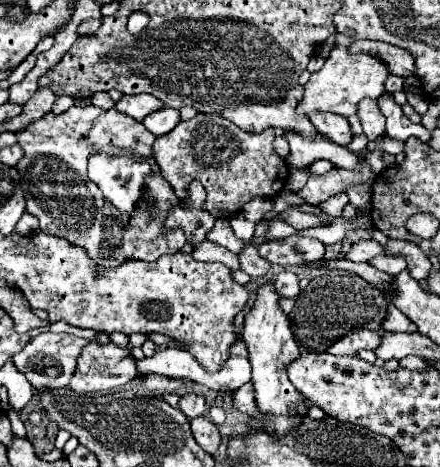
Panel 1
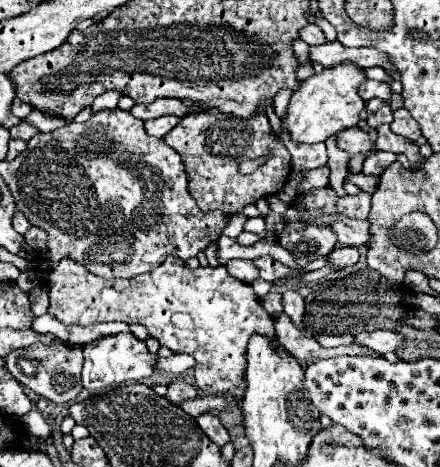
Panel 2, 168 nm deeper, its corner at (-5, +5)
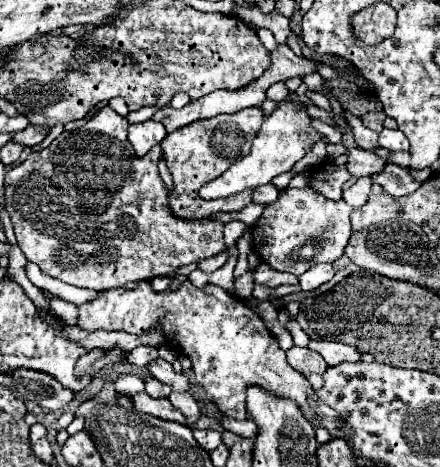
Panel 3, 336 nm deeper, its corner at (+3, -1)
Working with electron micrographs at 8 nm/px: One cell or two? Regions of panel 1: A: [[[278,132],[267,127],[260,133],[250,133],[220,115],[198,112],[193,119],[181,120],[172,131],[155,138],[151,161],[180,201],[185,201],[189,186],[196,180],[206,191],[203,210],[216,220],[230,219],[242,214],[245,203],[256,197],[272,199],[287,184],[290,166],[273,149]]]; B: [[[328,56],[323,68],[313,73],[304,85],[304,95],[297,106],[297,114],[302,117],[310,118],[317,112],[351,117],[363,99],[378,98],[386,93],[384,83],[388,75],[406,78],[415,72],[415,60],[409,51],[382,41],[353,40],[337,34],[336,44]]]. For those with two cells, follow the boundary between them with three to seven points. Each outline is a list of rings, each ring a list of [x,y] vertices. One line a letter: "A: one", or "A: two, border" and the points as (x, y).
A: one
B: two, border (353, 40), (347, 46), (352, 53), (365, 52), (376, 56), (390, 73)

